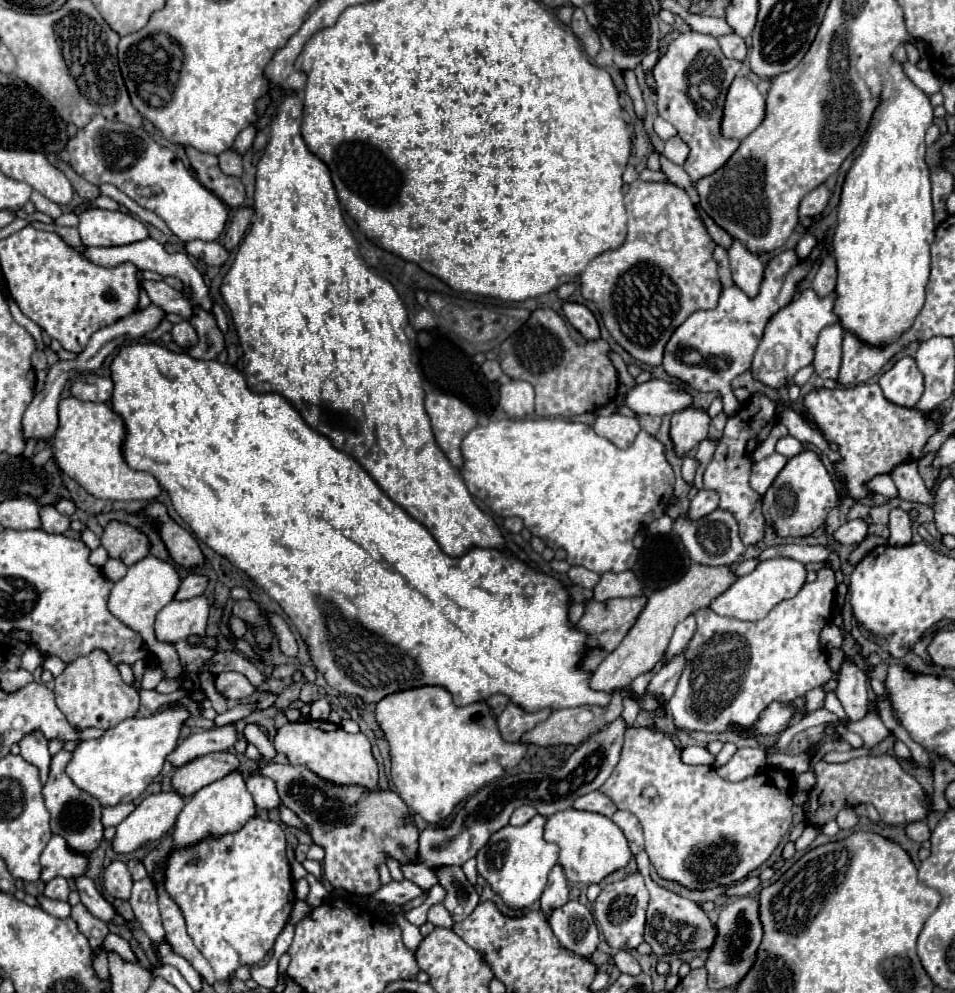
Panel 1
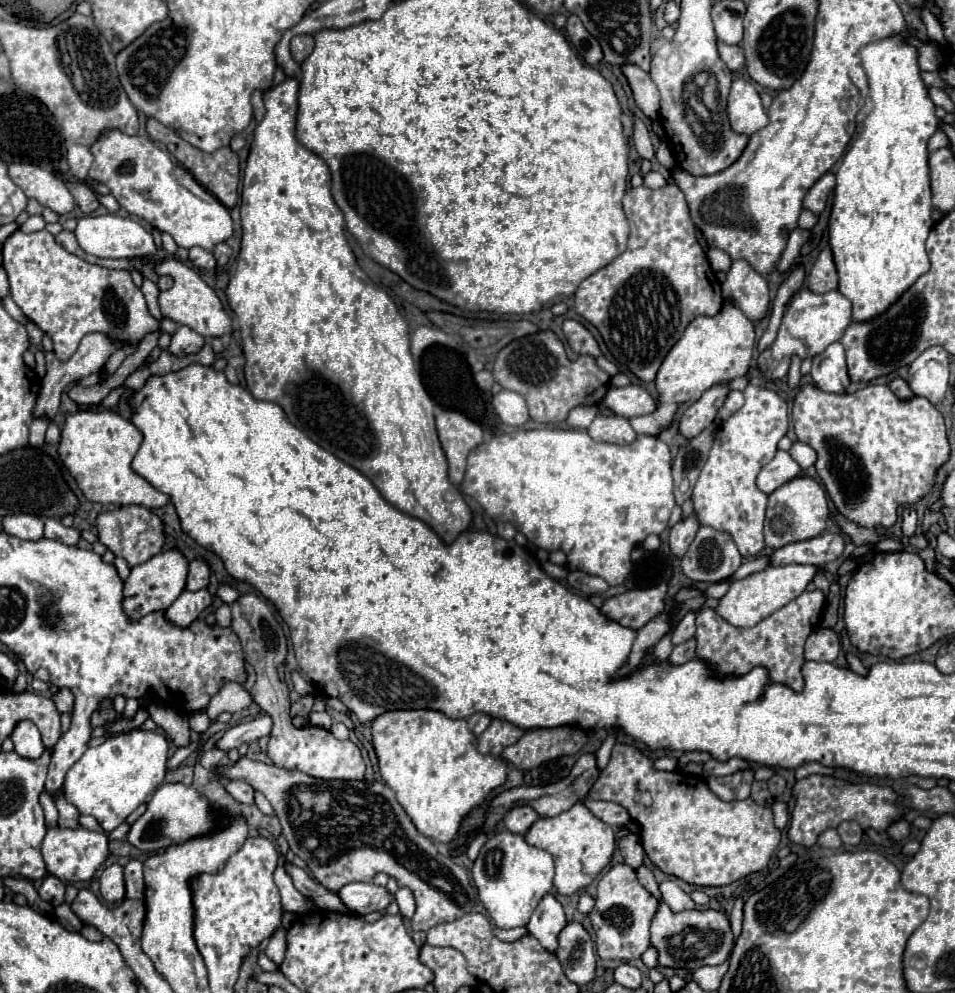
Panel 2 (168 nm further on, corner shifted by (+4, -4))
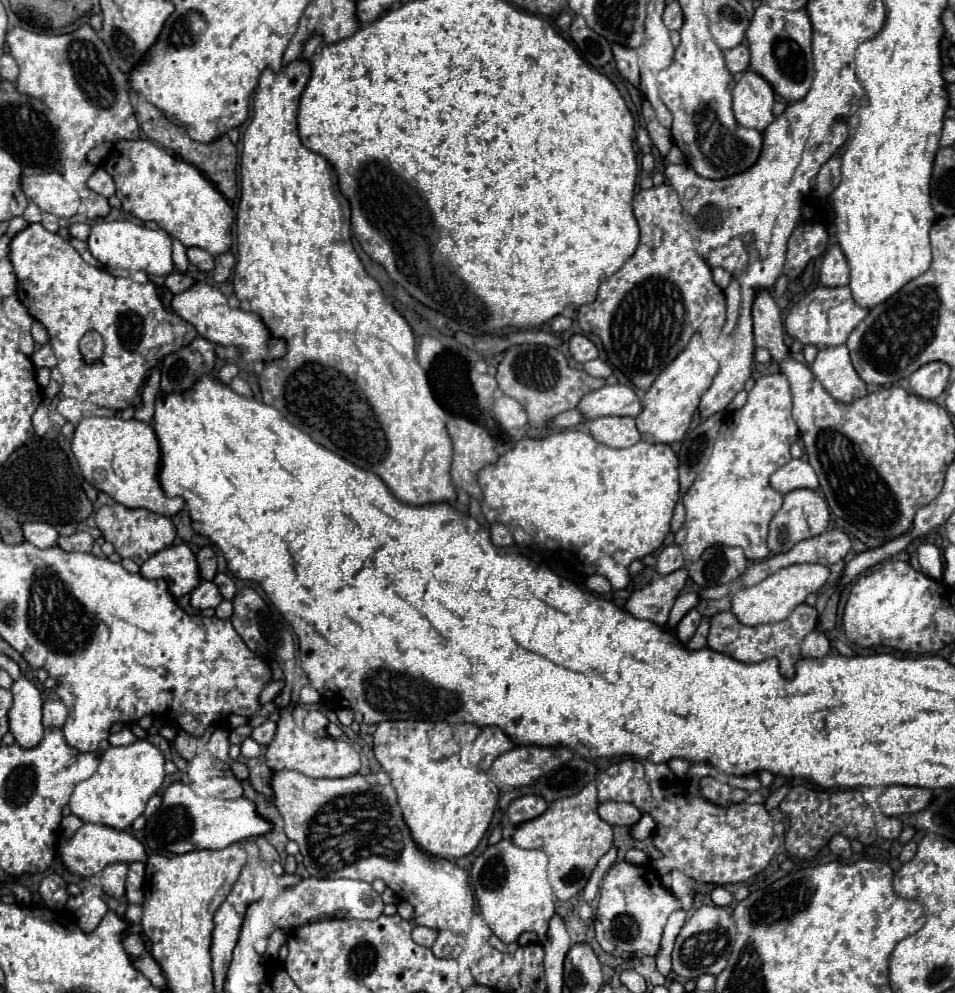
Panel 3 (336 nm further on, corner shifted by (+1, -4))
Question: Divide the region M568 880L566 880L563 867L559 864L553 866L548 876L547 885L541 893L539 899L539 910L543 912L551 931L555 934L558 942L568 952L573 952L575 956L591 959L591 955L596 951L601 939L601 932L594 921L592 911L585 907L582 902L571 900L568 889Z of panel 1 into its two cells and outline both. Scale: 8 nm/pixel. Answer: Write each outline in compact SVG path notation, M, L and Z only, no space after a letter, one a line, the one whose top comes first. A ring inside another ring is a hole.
M559 864L553 866L548 876L547 885L541 893L539 899L539 910L543 912L546 919L550 919L551 913L557 908L561 908L567 901L570 901L570 891L568 889L563 867Z
M570 900L553 910L548 924L558 942L575 956L591 959L601 939L592 911L582 902Z

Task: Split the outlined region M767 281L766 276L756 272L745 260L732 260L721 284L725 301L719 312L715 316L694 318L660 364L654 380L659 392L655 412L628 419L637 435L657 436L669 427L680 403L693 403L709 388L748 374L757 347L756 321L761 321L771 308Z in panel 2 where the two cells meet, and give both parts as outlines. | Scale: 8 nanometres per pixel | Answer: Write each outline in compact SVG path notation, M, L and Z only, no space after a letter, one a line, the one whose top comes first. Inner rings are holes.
M732 260L721 284L722 296L732 300L751 321L761 321L771 308L767 281L745 260Z
M725 299L715 316L694 318L660 364L654 380L659 392L655 412L628 419L635 433L657 436L662 429L669 427L680 403L693 403L709 388L746 376L753 351L757 347L755 324L756 321L747 318L730 299Z

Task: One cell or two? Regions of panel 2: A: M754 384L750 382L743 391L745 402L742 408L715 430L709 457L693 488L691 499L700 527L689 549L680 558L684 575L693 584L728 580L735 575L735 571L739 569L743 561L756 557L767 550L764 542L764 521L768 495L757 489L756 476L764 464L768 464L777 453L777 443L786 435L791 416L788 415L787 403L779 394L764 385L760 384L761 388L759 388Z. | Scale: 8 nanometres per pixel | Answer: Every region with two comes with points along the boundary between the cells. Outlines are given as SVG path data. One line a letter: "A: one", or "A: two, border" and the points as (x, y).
A: two, border (700, 525), (709, 525), (726, 531), (732, 537), (740, 556), (744, 560)

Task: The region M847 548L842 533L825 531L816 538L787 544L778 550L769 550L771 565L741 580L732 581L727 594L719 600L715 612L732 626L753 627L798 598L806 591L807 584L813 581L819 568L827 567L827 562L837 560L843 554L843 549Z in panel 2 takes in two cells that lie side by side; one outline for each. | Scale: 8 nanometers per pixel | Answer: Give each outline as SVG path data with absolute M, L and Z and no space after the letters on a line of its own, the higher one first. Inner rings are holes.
M825 531L816 538L787 544L778 550L769 550L771 565L806 564L818 568L827 567L827 562L837 560L847 545L842 533Z
M806 564L769 565L765 570L732 581L727 594L719 600L715 612L732 626L753 627L806 591L807 584L813 581L818 570L818 567Z

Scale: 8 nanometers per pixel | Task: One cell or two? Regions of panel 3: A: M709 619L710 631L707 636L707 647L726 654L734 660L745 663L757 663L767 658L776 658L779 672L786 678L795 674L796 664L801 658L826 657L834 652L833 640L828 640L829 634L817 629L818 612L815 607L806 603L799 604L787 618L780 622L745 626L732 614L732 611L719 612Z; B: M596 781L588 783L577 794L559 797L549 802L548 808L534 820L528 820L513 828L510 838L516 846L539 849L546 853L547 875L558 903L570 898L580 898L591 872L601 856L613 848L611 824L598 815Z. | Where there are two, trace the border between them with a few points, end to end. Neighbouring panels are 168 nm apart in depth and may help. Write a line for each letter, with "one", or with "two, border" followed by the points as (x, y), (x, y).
A: two, border (816, 629), (812, 630), (802, 640), (800, 646), (801, 656)
B: one

